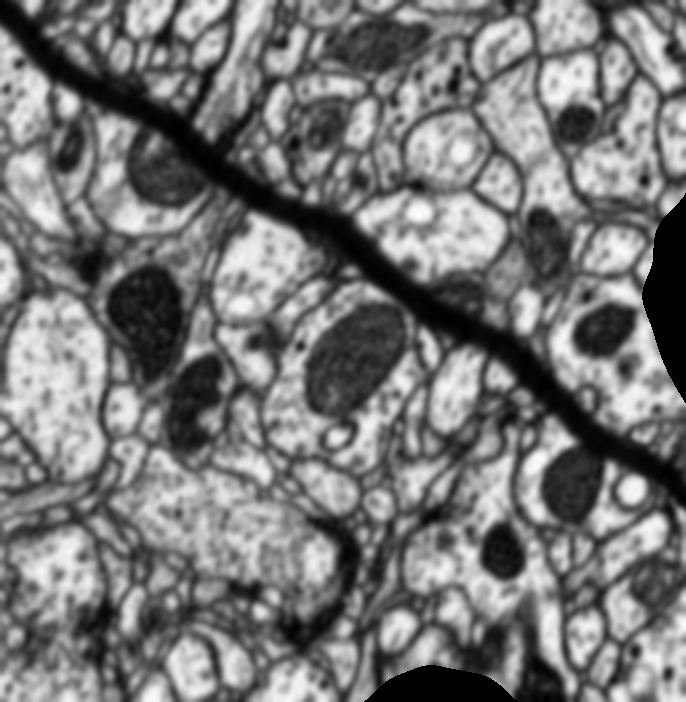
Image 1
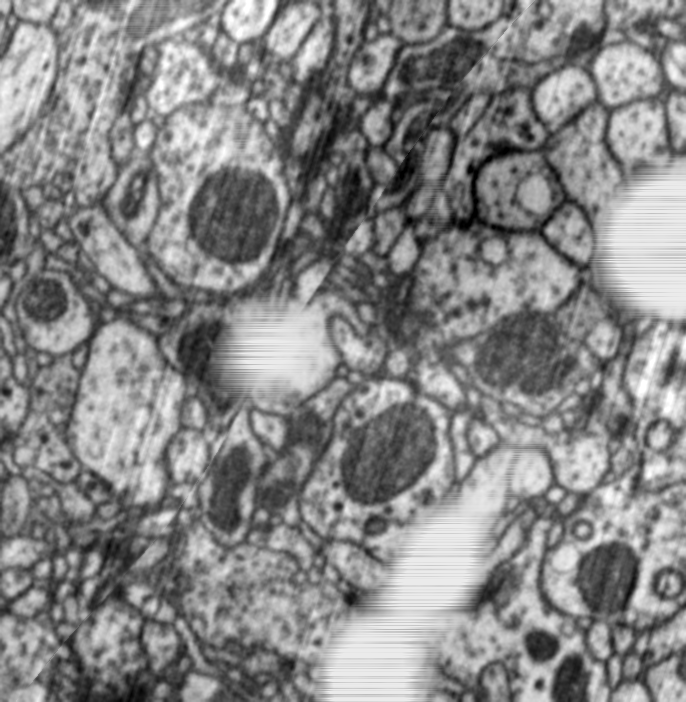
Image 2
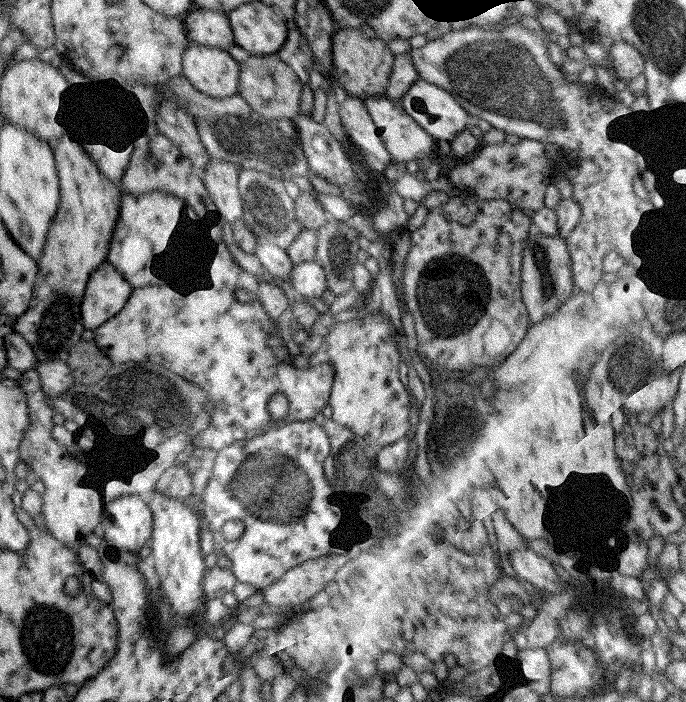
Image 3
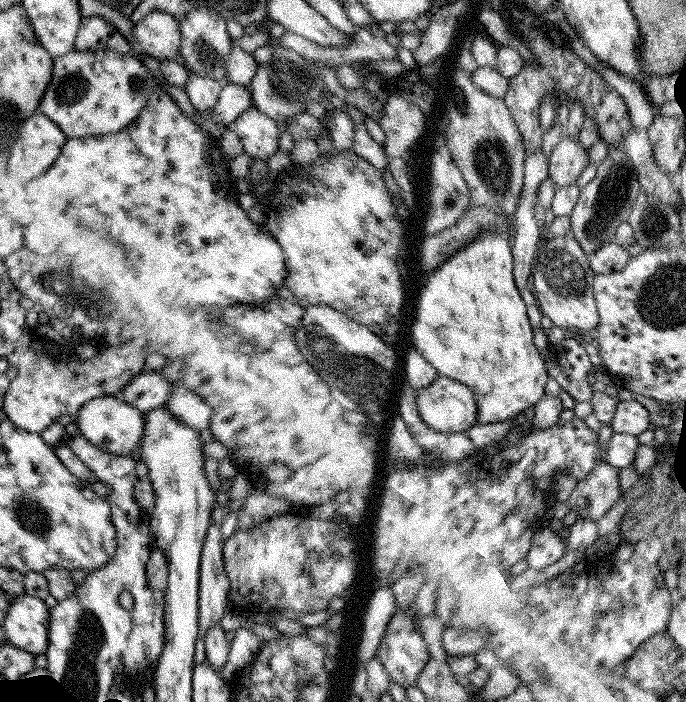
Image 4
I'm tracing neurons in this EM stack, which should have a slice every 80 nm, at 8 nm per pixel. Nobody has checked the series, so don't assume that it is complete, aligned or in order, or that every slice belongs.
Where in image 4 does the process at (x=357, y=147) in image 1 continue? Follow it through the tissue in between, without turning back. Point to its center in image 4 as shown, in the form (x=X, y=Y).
(x=158, y=34)

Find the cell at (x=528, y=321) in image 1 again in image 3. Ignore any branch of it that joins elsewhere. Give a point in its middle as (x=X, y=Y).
(x=55, y=376)

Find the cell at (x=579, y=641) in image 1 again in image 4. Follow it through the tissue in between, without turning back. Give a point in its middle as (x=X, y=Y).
(x=27, y=627)

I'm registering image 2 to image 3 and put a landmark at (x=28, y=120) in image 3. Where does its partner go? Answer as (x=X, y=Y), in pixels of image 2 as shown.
(x=633, y=89)

